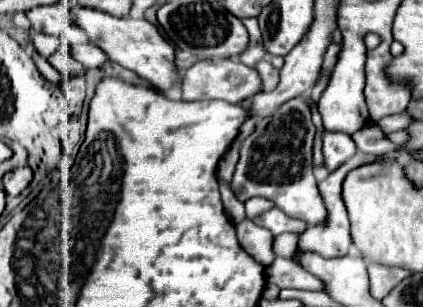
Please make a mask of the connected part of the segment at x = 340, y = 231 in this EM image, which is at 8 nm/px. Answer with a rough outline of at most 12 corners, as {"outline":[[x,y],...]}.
{"outline":[[355,154],[325,180],[319,192],[327,220],[301,234],[301,248],[323,258],[351,250],[341,184],[349,170],[375,160]]}

